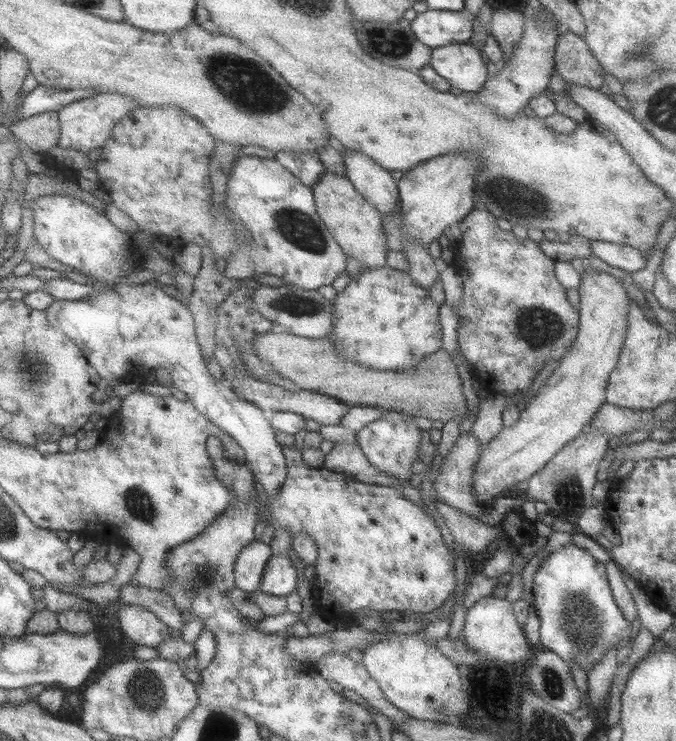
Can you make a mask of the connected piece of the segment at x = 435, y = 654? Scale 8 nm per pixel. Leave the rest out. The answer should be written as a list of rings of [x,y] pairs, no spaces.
[[[392,633],[392,637],[383,638],[364,649],[363,663],[382,685],[387,697],[398,708],[405,710],[414,718],[432,722],[454,722],[461,725],[462,722],[466,722],[464,716],[470,712],[470,706],[468,706],[468,694],[462,690],[457,664],[452,664],[452,661],[442,654],[437,646],[424,642],[422,636]]]

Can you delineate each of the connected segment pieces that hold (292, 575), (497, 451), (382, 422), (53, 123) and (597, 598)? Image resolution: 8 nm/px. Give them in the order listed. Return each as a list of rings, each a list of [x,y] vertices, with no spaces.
[[[275,555],[264,575],[261,592],[274,596],[289,597],[298,588],[298,568],[287,555]]]
[[[588,272],[582,274],[580,281],[579,330],[576,341],[566,352],[560,365],[555,369],[548,383],[544,385],[521,415],[515,425],[504,426],[502,432],[483,445],[479,461],[473,471],[473,492],[481,502],[490,502],[496,499],[506,490],[516,489],[516,484],[522,480],[528,480],[534,476],[549,460],[556,456],[557,452],[568,442],[576,439],[584,430],[585,426],[593,419],[596,412],[606,403],[606,387],[610,373],[616,366],[622,345],[628,333],[628,317],[630,311],[630,298],[624,289],[622,281],[604,272]]]
[[[389,410],[382,418],[369,424],[364,430],[358,433],[359,444],[364,452],[371,458],[374,466],[395,476],[401,480],[412,480],[414,467],[421,457],[421,449],[424,442],[424,433],[419,425],[419,418],[408,412],[396,412]]]
[[[46,111],[16,121],[10,129],[36,153],[48,154],[61,144],[63,122],[58,111]]]
[[[569,542],[542,562],[533,579],[533,606],[539,617],[541,648],[561,656],[568,664],[575,662],[581,670],[588,672],[612,647],[622,646],[621,652],[629,650],[628,639],[632,634],[632,622],[628,622],[616,602],[607,579],[605,564],[598,561],[589,550]]]

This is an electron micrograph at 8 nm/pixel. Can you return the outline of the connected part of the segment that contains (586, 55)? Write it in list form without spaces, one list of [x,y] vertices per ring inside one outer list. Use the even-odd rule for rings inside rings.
[[[562,30],[556,39],[555,48],[555,70],[561,74],[562,78],[568,83],[574,83],[580,86],[587,86],[590,88],[599,89],[606,82],[604,76],[607,74],[606,70],[596,60],[592,51],[588,48],[583,37],[578,36],[568,30]]]

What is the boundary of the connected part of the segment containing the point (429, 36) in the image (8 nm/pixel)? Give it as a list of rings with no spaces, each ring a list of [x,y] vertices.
[[[427,9],[412,21],[412,27],[424,44],[435,49],[469,42],[472,23],[472,17],[465,9],[456,12]]]

